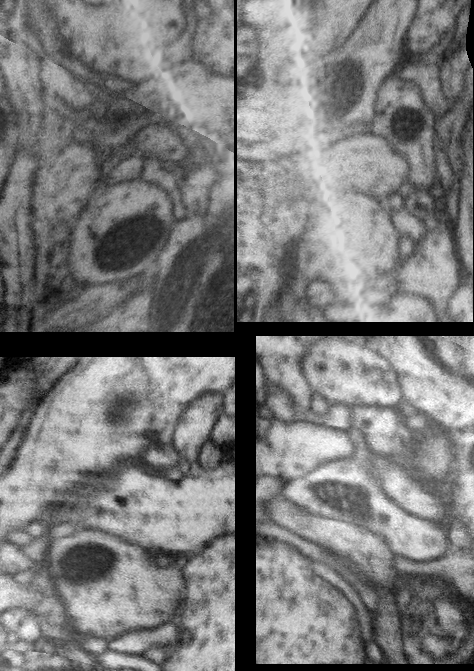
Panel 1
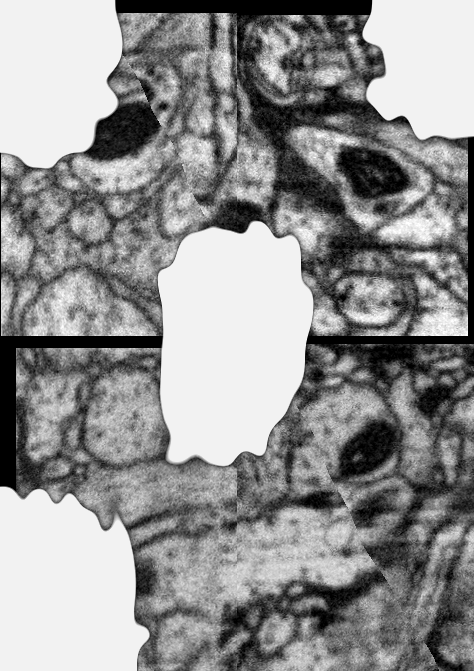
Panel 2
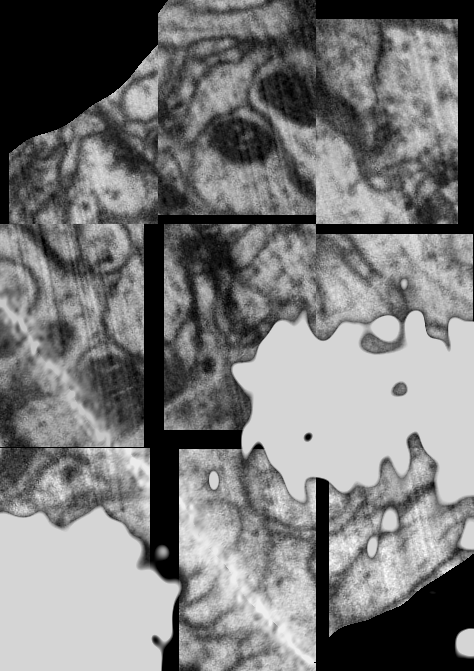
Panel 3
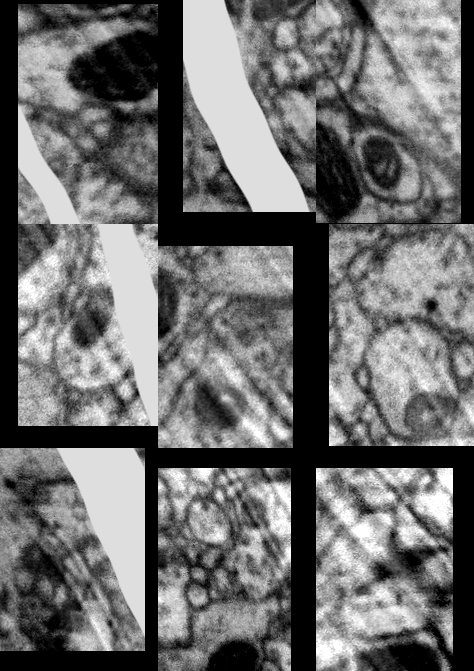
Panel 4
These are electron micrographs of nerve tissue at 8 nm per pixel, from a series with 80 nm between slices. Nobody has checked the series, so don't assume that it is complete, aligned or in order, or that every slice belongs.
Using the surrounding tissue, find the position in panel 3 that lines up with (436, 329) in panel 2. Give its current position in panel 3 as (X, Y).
(113, 184)

